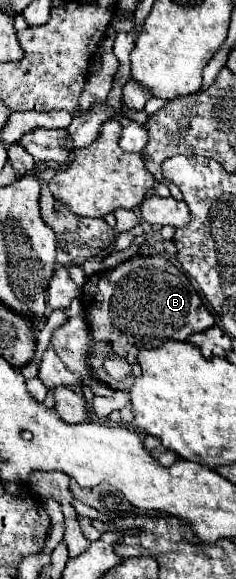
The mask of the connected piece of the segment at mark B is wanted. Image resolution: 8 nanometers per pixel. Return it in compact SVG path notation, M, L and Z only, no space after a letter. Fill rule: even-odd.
M136 255L116 269L90 275L82 287L80 301L90 335L94 339L94 349L88 355L88 365L94 379L114 391L130 391L134 377L130 375L128 379L118 383L116 379L106 375L102 363L110 349L128 359L134 371L138 367L138 349L154 349L166 343L164 339L186 341L192 333L206 331L214 325L212 313L194 291L190 279L170 259L160 255ZM106 341L112 341L112 347Z

